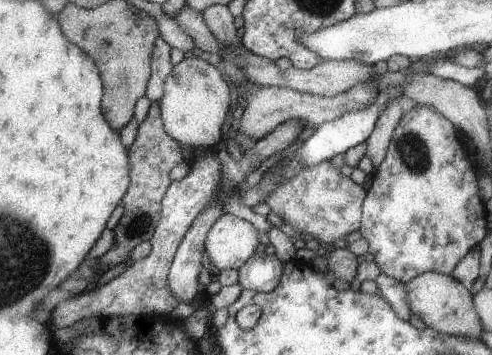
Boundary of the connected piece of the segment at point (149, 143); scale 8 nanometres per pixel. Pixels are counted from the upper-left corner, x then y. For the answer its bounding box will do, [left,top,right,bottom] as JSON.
[99,103,190,273]

